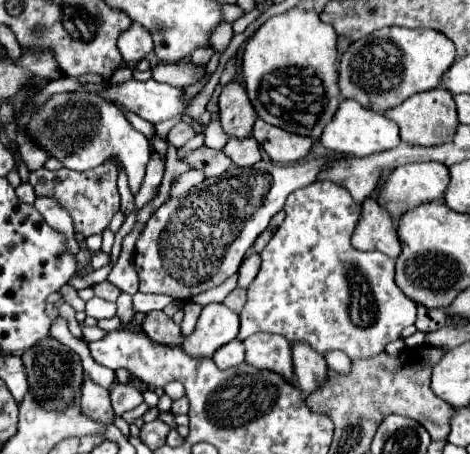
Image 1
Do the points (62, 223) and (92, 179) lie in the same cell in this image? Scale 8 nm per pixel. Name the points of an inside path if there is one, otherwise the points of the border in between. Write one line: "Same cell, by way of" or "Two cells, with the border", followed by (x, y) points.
Two cells, with the border (37, 197), (52, 198), (65, 208), (71, 214), (71, 218), (73, 218), (75, 233)

